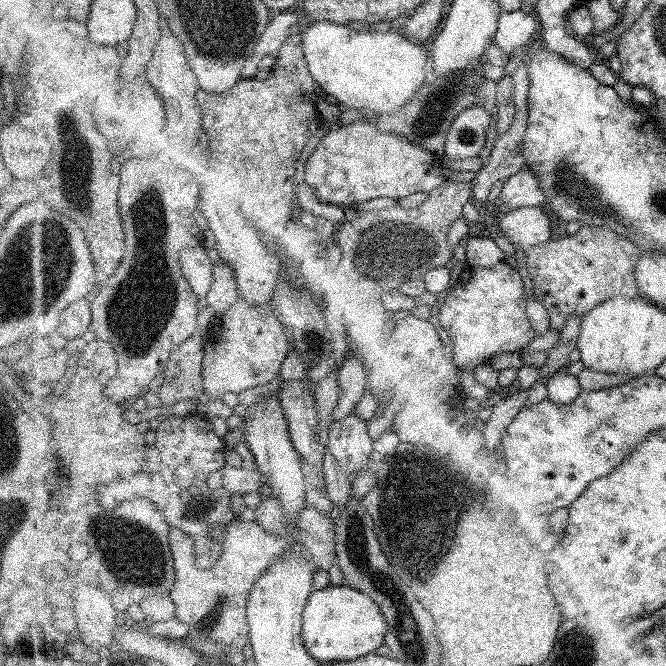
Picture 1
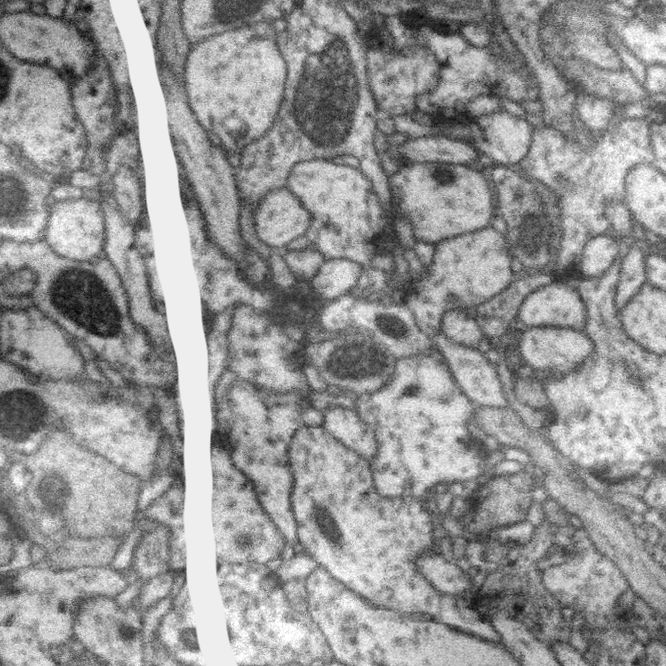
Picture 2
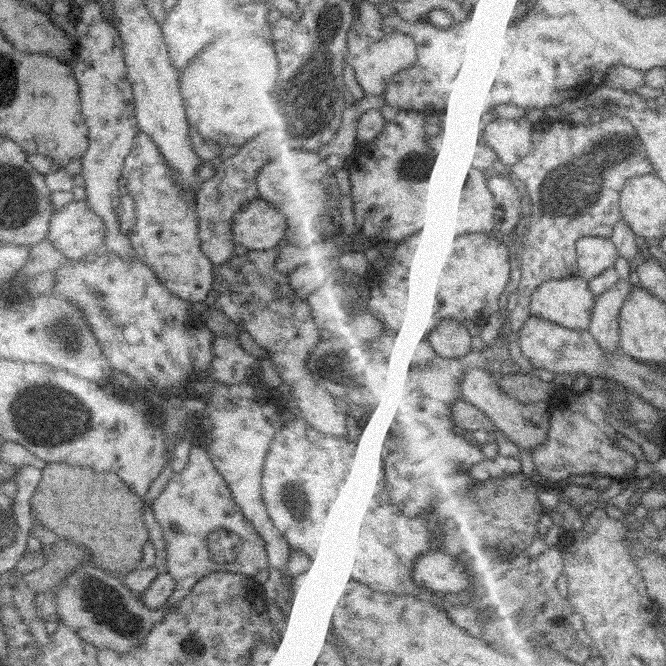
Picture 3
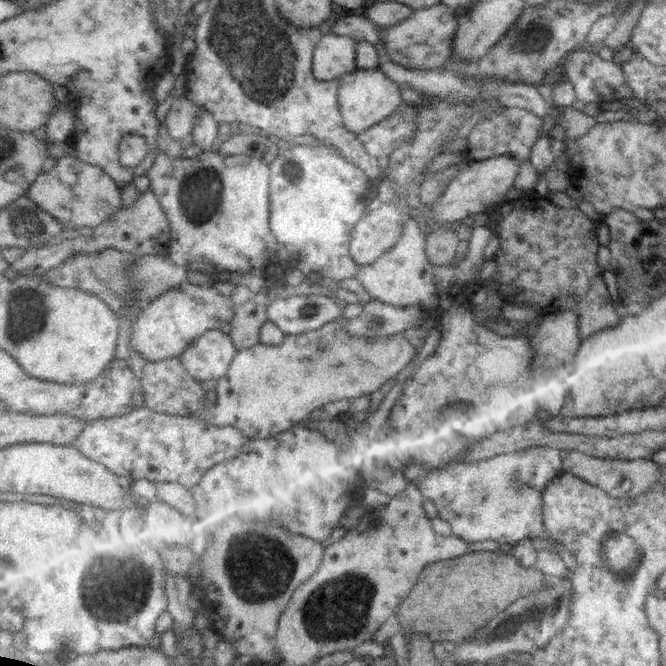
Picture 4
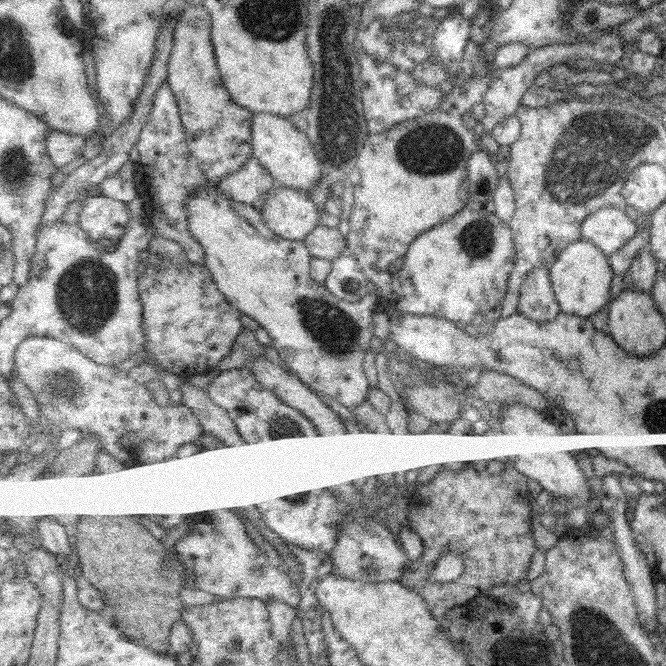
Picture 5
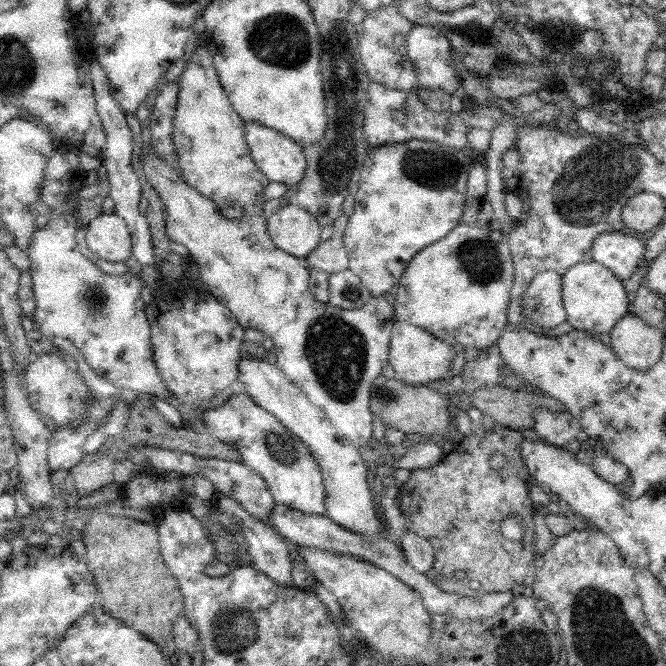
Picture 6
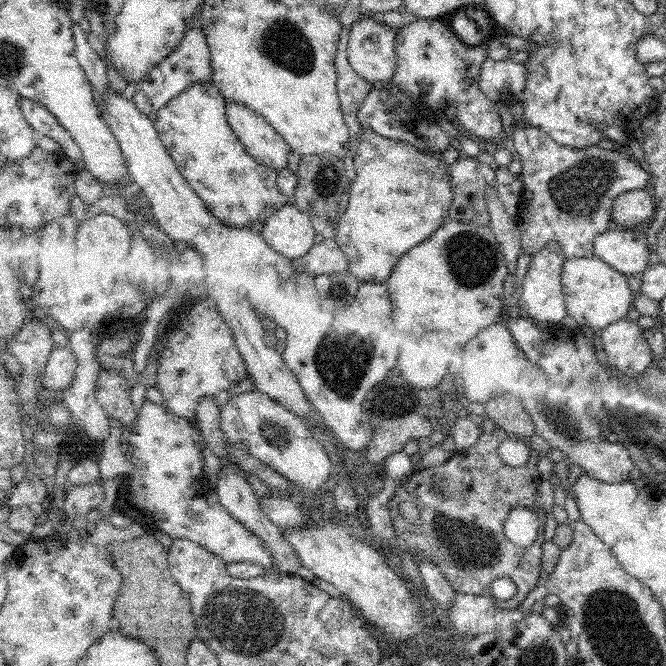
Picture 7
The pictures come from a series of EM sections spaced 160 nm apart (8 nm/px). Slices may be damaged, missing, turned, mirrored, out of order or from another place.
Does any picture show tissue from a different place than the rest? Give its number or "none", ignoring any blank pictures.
1

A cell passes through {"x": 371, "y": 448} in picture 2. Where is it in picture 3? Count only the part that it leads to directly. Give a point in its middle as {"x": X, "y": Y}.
{"x": 254, "y": 293}

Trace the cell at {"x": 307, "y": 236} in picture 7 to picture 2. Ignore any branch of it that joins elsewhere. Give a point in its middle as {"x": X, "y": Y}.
{"x": 282, "y": 218}

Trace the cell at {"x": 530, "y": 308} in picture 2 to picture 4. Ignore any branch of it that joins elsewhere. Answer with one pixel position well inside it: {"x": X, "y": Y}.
{"x": 368, "y": 95}

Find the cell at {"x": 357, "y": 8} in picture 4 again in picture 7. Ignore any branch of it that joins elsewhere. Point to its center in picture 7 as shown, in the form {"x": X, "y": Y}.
{"x": 657, "y": 280}

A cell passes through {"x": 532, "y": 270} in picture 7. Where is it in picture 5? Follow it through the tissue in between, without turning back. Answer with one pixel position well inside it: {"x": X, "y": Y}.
{"x": 539, "y": 299}

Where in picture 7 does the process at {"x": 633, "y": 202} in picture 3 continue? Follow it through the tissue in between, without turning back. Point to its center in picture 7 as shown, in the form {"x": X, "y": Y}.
{"x": 629, "y": 210}

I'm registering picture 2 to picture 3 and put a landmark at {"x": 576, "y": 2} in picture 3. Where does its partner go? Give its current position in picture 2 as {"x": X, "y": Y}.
{"x": 577, "y": 1}

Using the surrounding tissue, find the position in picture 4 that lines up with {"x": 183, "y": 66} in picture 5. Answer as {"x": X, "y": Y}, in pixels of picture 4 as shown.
{"x": 48, "y": 404}

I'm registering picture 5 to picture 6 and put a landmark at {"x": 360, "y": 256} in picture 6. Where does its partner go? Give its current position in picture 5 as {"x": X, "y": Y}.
{"x": 359, "y": 244}

